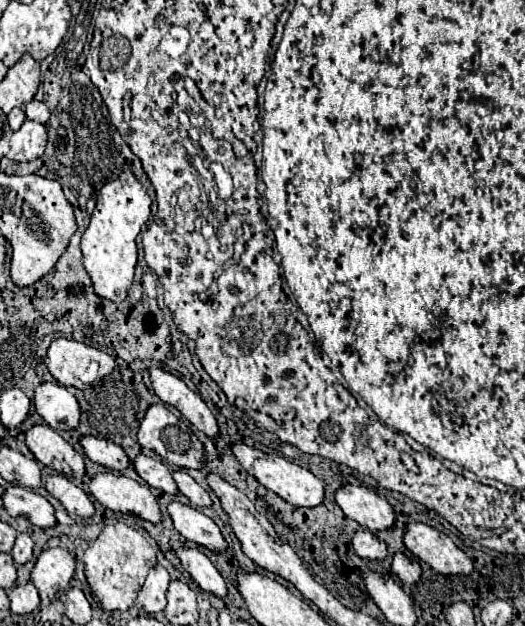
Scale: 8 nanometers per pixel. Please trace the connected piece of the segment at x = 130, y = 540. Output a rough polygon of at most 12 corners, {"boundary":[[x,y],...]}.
{"boundary":[[103,528],[85,550],[105,610],[131,608],[157,564],[139,530]]}

